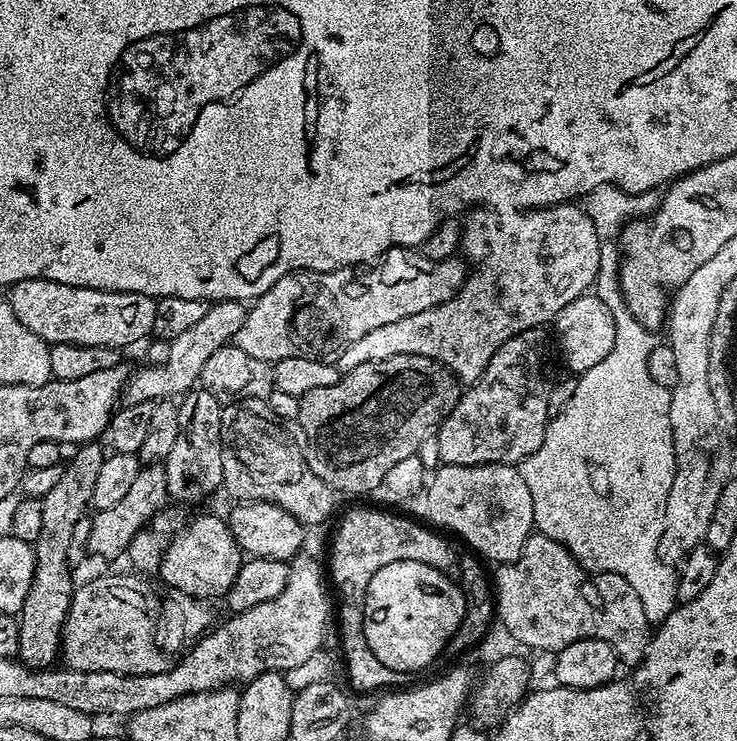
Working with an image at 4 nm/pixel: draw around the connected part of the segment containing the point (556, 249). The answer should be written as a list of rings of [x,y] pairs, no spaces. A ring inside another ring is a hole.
[[[576,202],[552,204],[548,208],[530,208],[527,212],[497,212],[495,208],[487,206],[473,207],[462,220],[462,256],[471,265],[470,271],[464,277],[462,287],[449,300],[434,306],[430,310],[422,310],[422,314],[410,314],[406,318],[398,318],[398,322],[389,322],[386,326],[378,326],[378,330],[370,330],[370,334],[365,334],[363,338],[358,338],[358,342],[350,342],[350,346],[342,349],[338,357],[338,367],[341,373],[346,373],[352,368],[362,365],[362,363],[378,362],[382,359],[394,358],[395,355],[420,355],[434,358],[444,364],[461,385],[471,386],[475,384],[476,379],[486,370],[490,358],[494,358],[496,351],[509,338],[522,334],[531,328],[544,328],[551,325],[553,320],[556,319],[556,315],[568,302],[573,302],[574,299],[584,295],[595,285],[602,253],[600,253],[600,232],[596,229],[596,224],[592,220],[595,219]]]

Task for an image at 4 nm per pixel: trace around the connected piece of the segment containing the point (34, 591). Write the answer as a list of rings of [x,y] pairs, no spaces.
[[[96,442],[79,445],[73,451],[76,453],[73,454],[72,461],[67,461],[62,478],[41,499],[41,534],[34,543],[36,549],[36,574],[30,594],[24,603],[24,610],[18,616],[18,656],[29,668],[43,670],[55,665],[62,652],[64,623],[72,605],[72,594],[74,591],[72,568],[68,565],[68,555],[74,551],[74,545],[71,542],[74,526],[77,525],[79,519],[86,516],[87,508],[90,508],[92,504],[94,482],[98,482],[98,474],[102,471],[102,462],[106,452],[105,449],[100,449],[98,445],[99,443]]]

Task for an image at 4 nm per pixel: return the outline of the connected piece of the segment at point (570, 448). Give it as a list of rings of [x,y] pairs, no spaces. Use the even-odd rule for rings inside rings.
[[[627,310],[617,311],[615,317],[617,330],[615,331],[614,348],[610,350],[610,354],[607,354],[602,362],[598,362],[593,369],[583,373],[575,381],[572,396],[566,402],[564,409],[549,419],[548,426],[544,429],[542,446],[538,446],[538,450],[534,450],[534,454],[530,454],[525,460],[520,461],[518,470],[526,482],[526,490],[530,490],[535,531],[539,535],[561,544],[576,560],[576,563],[589,573],[609,572],[626,578],[626,582],[630,582],[630,586],[634,586],[634,590],[638,593],[638,598],[642,602],[642,610],[646,610],[648,621],[663,622],[678,607],[676,599],[677,569],[671,563],[661,560],[658,554],[658,542],[662,538],[666,522],[666,498],[670,494],[670,482],[674,482],[674,470],[676,469],[676,455],[670,430],[670,391],[654,382],[647,369],[648,356],[658,344],[658,340],[652,337],[655,336],[653,329],[643,328]]]

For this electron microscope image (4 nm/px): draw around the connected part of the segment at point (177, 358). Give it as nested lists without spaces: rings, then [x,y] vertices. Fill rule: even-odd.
[[[222,300],[209,305],[205,317],[190,326],[190,330],[180,334],[178,338],[169,343],[168,356],[164,363],[148,366],[129,377],[124,388],[123,403],[137,404],[144,401],[157,401],[159,399],[176,398],[190,392],[199,381],[202,368],[206,366],[211,354],[222,345],[235,339],[239,327],[248,317],[248,308],[243,301]]]

